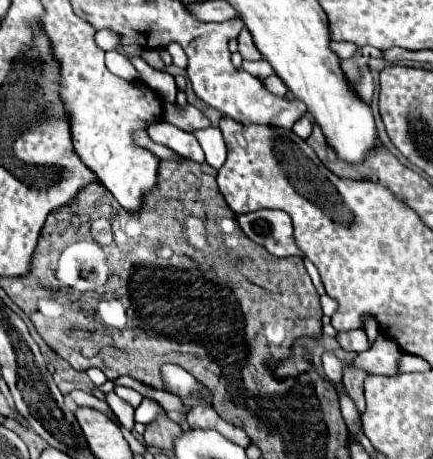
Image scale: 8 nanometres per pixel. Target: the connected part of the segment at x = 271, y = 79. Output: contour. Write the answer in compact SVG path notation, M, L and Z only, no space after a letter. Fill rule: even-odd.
M275 73L267 77L263 81L263 84L271 93L279 97L289 100L294 98L293 94L288 90L283 81Z

